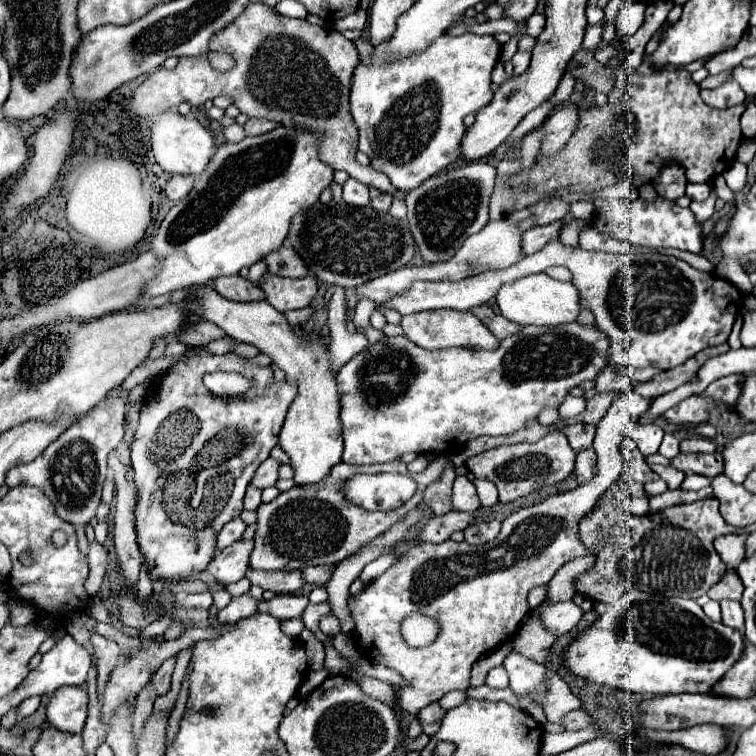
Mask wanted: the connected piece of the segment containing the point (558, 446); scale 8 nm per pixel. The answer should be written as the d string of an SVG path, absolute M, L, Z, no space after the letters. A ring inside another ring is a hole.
M555 429L547 433L543 439L537 443L519 443L519 445L503 445L489 449L485 453L479 453L467 461L467 469L475 473L479 479L489 479L497 485L499 489L499 501L509 503L519 497L525 497L541 487L557 485L561 483L567 475L573 473L575 467L575 451L571 449L567 437L563 431Z

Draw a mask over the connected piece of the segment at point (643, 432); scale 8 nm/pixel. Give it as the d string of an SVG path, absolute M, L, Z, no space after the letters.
M637 421L631 437L637 441L639 445L639 451L643 451L643 455L653 455L657 453L659 445L661 445L661 439L663 439L663 427L655 425L655 423L649 423L649 425L643 425Z

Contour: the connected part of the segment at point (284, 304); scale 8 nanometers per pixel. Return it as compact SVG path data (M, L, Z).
M263 275L263 291L267 295L267 301L277 311L289 311L289 309L303 309L307 307L315 293L317 293L317 279L313 275L301 277L301 279L287 279L277 275Z

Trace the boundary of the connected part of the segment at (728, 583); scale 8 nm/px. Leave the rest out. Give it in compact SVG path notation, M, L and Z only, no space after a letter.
M727 571L727 575L715 587L711 587L711 591L707 595L715 601L719 601L719 599L737 599L739 601L741 593L743 593L741 579L737 577L735 571Z

